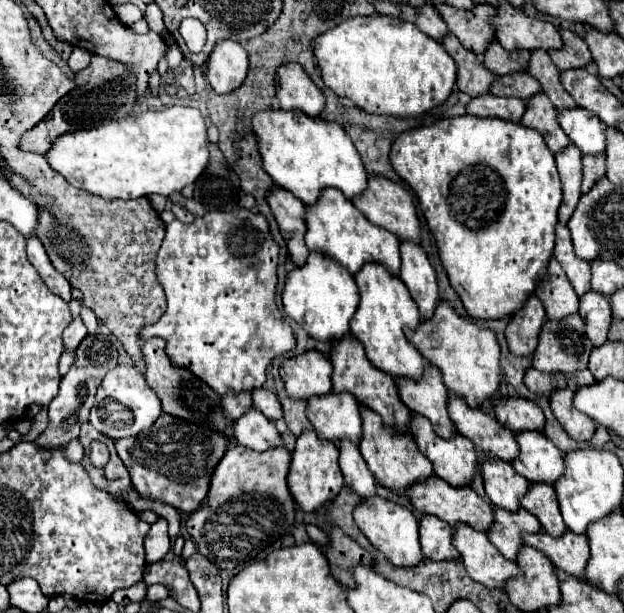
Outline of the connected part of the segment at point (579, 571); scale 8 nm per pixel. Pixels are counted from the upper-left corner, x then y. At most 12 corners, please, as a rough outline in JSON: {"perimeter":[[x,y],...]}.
{"perimeter":[[523,534],[557,570],[585,578],[589,542],[583,534]]}

